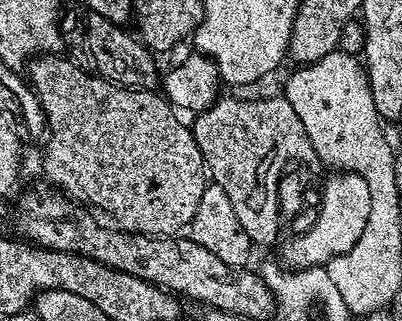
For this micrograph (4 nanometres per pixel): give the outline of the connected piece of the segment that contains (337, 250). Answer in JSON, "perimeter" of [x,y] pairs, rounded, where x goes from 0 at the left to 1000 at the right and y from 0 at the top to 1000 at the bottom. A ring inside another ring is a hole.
{"perimeter":[[[838,536],[838,551],[826,551],[806,576],[806,617],[796,626],[796,667],[786,676],[786,692],[769,707],[759,726],[746,726],[739,738],[726,738],[706,766],[694,766],[697,788],[706,798],[706,813],[736,844],[759,838],[784,838],[813,829],[823,801],[851,794],[900,745],[900,717],[910,710],[910,682],[920,682],[920,583],[910,583],[910,558],[900,558],[886,539]]]}

